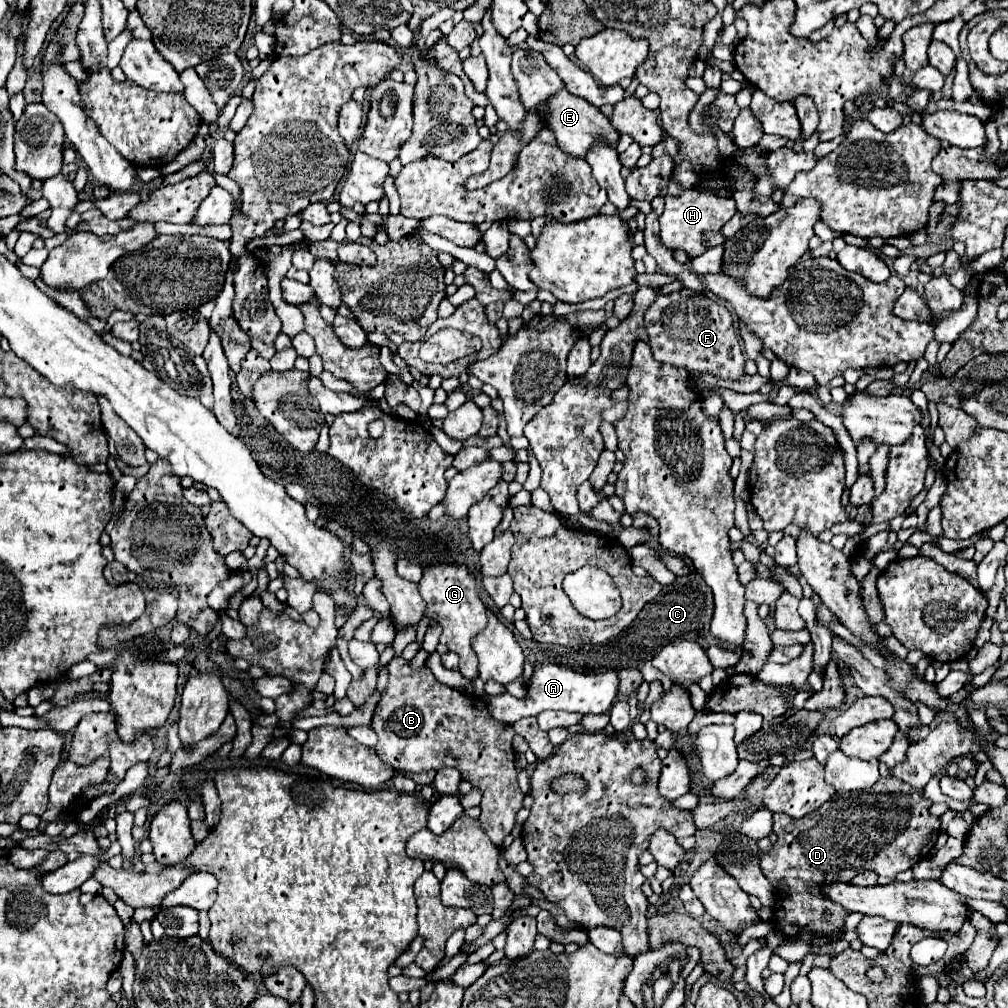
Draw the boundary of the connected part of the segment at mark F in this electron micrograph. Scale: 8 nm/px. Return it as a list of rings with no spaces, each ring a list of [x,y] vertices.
[[[681,289],[659,295],[647,309],[647,333],[655,361],[727,381],[739,381],[745,375],[745,355],[733,327],[731,311],[705,293]]]

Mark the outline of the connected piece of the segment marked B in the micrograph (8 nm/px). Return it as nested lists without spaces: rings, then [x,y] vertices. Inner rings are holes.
[[[403,657],[391,659],[389,671],[387,691],[371,723],[379,735],[375,751],[379,751],[383,763],[405,773],[455,767],[465,781],[483,793],[479,823],[489,839],[501,847],[515,825],[515,815],[523,807],[525,797],[517,785],[513,727],[493,719],[483,699],[437,683],[429,671],[411,673]]]

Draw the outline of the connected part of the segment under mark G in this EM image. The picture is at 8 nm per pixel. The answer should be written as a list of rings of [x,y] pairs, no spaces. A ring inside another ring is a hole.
[[[463,565],[429,567],[425,569],[423,579],[419,581],[419,591],[427,601],[427,617],[423,625],[429,619],[435,619],[443,627],[439,643],[445,643],[451,651],[459,655],[459,673],[467,679],[475,679],[479,675],[479,659],[471,647],[471,641],[487,627],[487,607],[479,597],[475,577]],[[467,613],[469,613],[469,619],[467,619]]]

